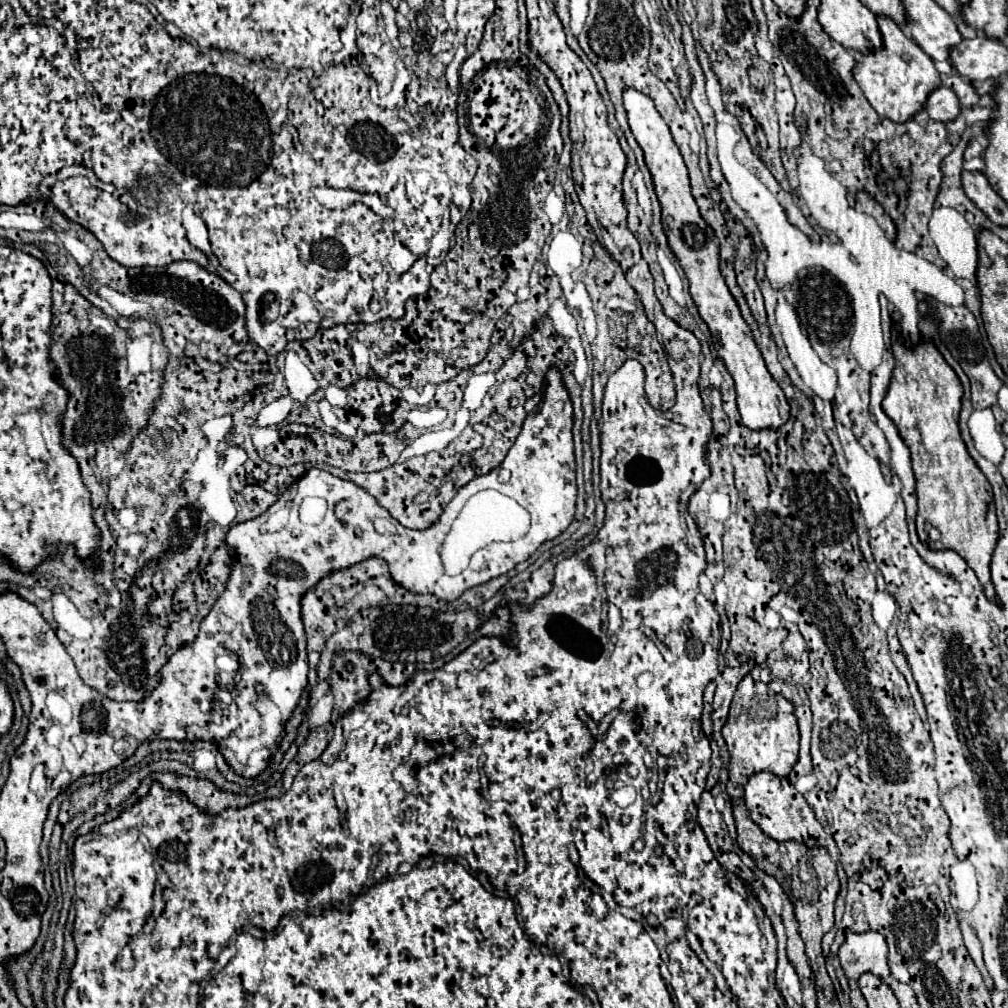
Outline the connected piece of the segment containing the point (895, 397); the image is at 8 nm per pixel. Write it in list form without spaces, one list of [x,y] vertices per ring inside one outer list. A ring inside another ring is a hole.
[[[893,327],[891,351],[893,351],[895,367],[893,367],[887,395],[883,399],[883,411],[893,419],[903,441],[911,449],[911,461],[913,461],[913,471],[915,471],[915,479],[917,479],[917,499],[919,499],[919,511],[917,511],[919,539],[923,545],[927,545],[931,549],[937,549],[937,551],[949,549],[949,551],[955,551],[959,557],[963,557],[963,561],[975,571],[979,583],[983,585],[987,599],[991,603],[999,605],[997,593],[995,593],[995,587],[991,581],[991,573],[989,573],[991,571],[989,569],[991,555],[997,545],[997,517],[993,511],[993,493],[991,493],[991,485],[989,485],[987,477],[973,463],[973,459],[969,457],[965,443],[959,435],[957,421],[959,421],[961,395],[963,395],[961,381],[957,379],[955,371],[945,363],[941,353],[931,343],[919,343],[917,347],[909,349],[909,347],[905,347],[905,343],[895,327]],[[931,527],[937,527],[941,531],[941,539],[937,543],[929,541]]]

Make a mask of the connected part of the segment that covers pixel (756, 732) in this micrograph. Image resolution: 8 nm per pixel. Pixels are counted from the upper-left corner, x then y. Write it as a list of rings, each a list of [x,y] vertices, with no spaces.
[[[759,667],[751,669],[739,683],[727,723],[723,725],[723,737],[731,755],[731,761],[739,767],[741,775],[753,775],[759,771],[769,771],[773,775],[787,775],[797,761],[799,751],[799,729],[793,715],[793,705],[769,691],[759,679]]]

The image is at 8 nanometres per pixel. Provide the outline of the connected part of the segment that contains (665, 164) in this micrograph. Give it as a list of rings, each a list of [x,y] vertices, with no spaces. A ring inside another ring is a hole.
[[[629,87],[623,91],[623,107],[629,119],[629,127],[643,149],[645,163],[651,171],[653,187],[657,193],[657,201],[661,205],[661,223],[663,231],[667,235],[669,247],[675,253],[679,265],[683,267],[689,285],[691,285],[691,297],[699,309],[701,319],[707,323],[713,339],[713,347],[717,355],[723,359],[727,371],[731,373],[735,381],[737,391],[737,407],[741,413],[741,419],[751,429],[771,429],[779,427],[789,419],[789,403],[785,399],[785,393],[777,385],[777,381],[769,375],[765,361],[753,341],[749,325],[743,321],[739,307],[729,293],[725,279],[719,271],[719,241],[713,233],[713,229],[703,221],[699,215],[697,203],[691,195],[689,187],[689,175],[687,167],[683,163],[683,157],[671,137],[671,131],[659,111],[655,109],[653,101],[643,95],[641,91]]]

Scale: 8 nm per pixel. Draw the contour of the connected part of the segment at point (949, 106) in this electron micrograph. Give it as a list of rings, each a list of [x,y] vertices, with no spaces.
[[[937,87],[925,101],[925,113],[935,121],[953,121],[959,115],[959,99],[947,87]]]

